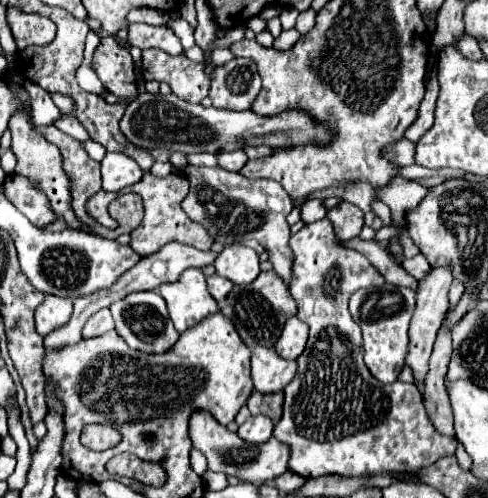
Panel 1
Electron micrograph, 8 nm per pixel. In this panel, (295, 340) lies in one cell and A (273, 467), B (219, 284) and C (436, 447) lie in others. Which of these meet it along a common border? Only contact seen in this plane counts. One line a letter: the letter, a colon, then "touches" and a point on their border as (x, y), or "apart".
A: apart
B: apart
C: touches (307, 335)

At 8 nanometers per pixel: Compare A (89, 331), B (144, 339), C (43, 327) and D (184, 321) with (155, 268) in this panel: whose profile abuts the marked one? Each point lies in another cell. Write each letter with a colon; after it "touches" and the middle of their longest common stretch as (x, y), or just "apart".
A: touches (89, 317)
B: touches (131, 293)
C: touches (66, 322)
D: touches (179, 277)

